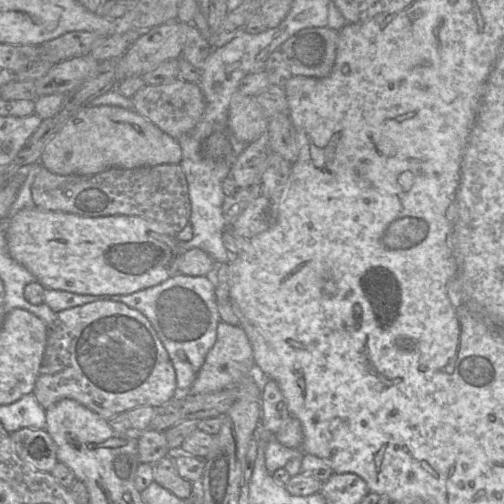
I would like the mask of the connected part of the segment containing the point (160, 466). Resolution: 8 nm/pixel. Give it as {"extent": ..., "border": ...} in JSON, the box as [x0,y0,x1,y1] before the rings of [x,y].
{"extent":[152,456,196,499],"border":[[[171,456],[164,457],[152,464],[153,479],[180,499],[189,499],[196,491],[196,485],[182,478]]]}

